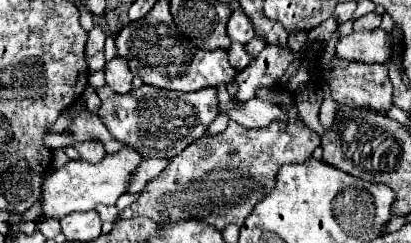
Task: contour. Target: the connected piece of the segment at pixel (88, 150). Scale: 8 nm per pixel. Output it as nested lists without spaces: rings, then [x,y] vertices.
[[[63,135],[63,143],[65,143],[65,145],[73,145],[73,147],[79,151],[81,159],[87,161],[87,163],[99,163],[99,161],[103,161],[103,157],[105,157],[103,145],[101,145],[99,141],[95,141],[95,139],[93,139],[93,141],[77,143],[71,135]]]

